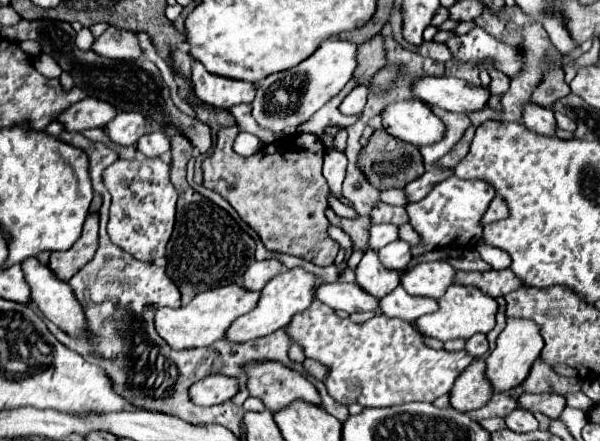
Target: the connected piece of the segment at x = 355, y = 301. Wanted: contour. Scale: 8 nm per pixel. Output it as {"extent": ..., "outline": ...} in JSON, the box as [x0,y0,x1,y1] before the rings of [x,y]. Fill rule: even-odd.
{"extent":[315,283,379,313],"outline":[[[319,283],[315,287],[315,299],[331,309],[341,309],[347,313],[377,311],[379,307],[379,301],[355,287],[355,283]]]}

